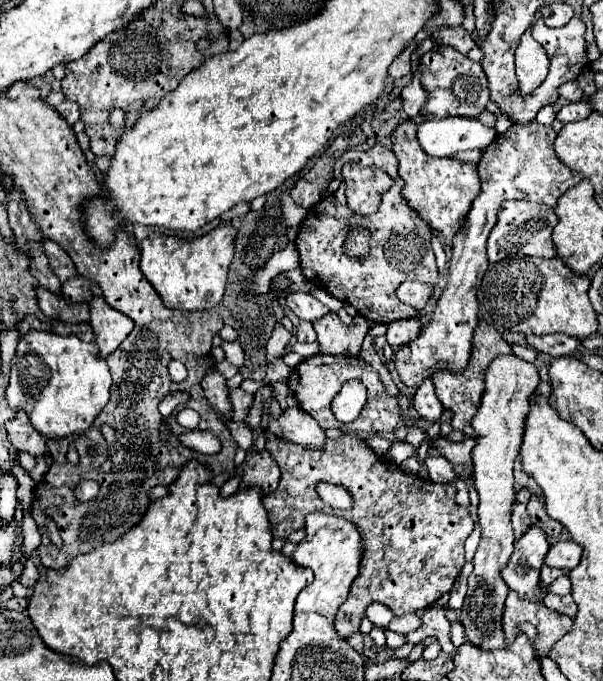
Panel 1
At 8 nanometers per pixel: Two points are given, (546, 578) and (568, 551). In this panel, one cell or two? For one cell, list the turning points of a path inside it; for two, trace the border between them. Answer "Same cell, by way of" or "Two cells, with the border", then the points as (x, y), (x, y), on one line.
Two cells, with the border (544, 565), (550, 566), (551, 568), (558, 568), (561, 570), (570, 571)

